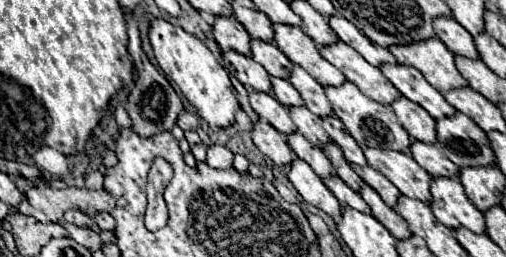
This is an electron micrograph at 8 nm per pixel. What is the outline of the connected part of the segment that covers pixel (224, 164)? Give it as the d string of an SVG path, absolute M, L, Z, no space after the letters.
M210 145L208 147L208 159L206 163L214 169L228 169L232 167L232 151L226 147L226 145Z

